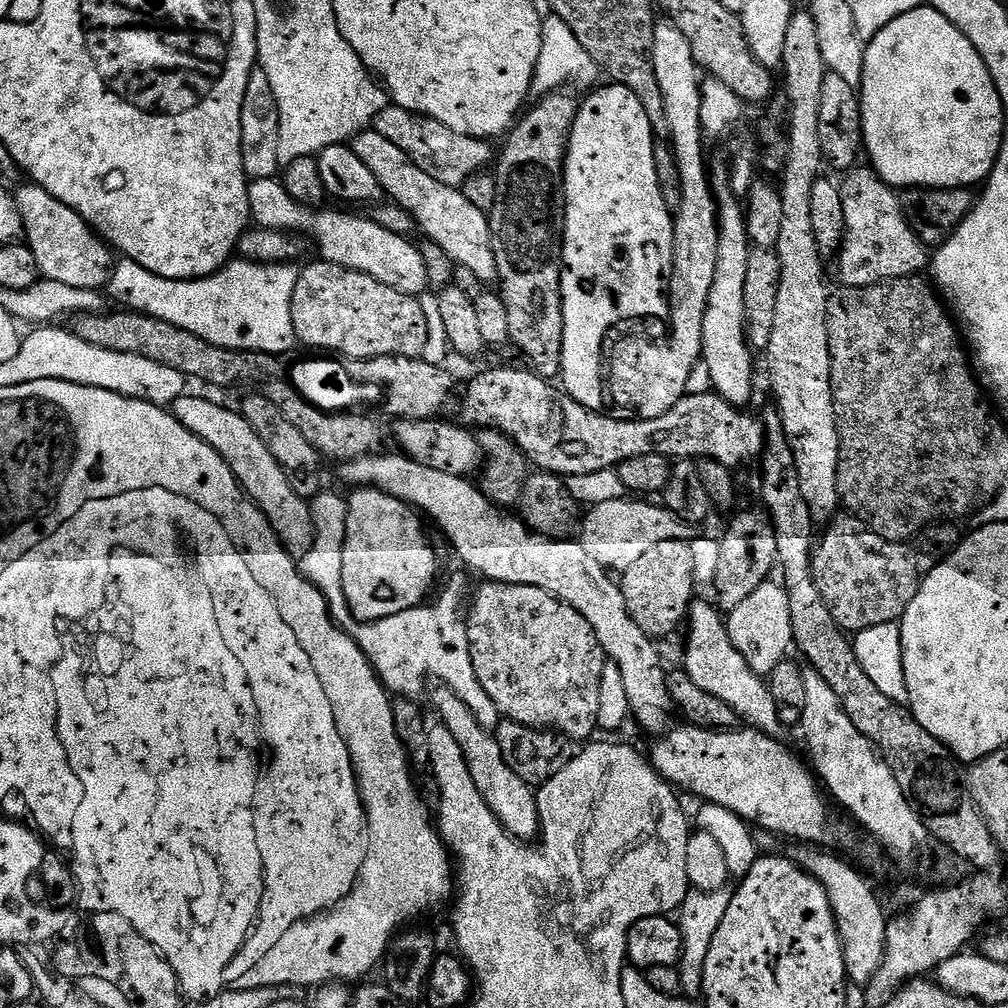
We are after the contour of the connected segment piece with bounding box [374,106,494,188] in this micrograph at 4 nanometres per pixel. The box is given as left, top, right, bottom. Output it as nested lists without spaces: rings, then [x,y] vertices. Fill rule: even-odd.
[[[389,106],[378,114],[374,131],[382,134],[382,138],[394,142],[398,150],[402,150],[418,166],[418,170],[426,170],[430,178],[438,182],[446,182],[446,186],[460,188],[476,172],[485,171],[493,163],[494,148],[487,140],[476,140],[466,134],[458,134],[458,130],[450,130],[450,126],[442,126],[442,122],[431,120],[429,116],[419,116],[405,108]]]

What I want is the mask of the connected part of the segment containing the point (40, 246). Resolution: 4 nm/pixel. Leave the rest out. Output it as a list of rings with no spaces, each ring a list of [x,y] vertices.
[[[24,183],[20,189],[15,189],[14,195],[24,227],[22,236],[38,262],[41,277],[66,282],[66,286],[78,286],[78,290],[103,289],[114,267],[114,256],[109,245],[92,231],[92,227],[77,212],[58,202],[58,198],[48,193],[42,184]]]

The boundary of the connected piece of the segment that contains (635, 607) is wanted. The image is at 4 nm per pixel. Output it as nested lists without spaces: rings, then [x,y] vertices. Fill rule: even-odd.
[[[687,539],[667,540],[650,546],[629,568],[623,569],[619,577],[620,593],[626,602],[630,618],[634,618],[638,630],[653,638],[668,636],[676,627],[685,623],[692,607],[694,593],[698,588],[694,578],[693,561]]]

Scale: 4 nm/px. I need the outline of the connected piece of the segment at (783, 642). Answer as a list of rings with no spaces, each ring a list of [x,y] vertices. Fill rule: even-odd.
[[[772,583],[760,584],[748,598],[743,599],[738,606],[734,606],[734,610],[726,616],[730,642],[734,642],[734,650],[742,654],[746,666],[750,666],[750,670],[754,670],[761,678],[768,677],[774,666],[785,660],[794,644],[790,598],[779,583]]]

